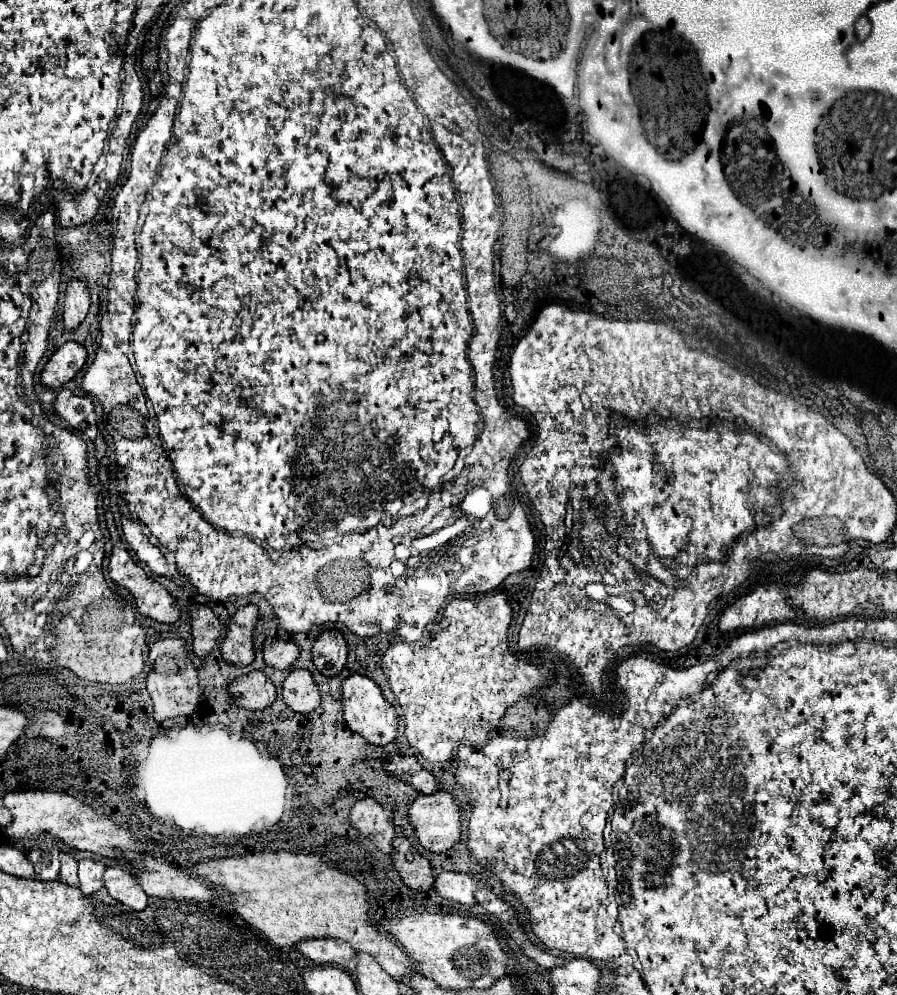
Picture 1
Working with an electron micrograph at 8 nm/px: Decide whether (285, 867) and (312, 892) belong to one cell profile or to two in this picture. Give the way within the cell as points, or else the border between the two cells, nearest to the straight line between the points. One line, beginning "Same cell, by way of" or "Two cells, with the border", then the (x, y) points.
Same cell, by way of (292, 888)

